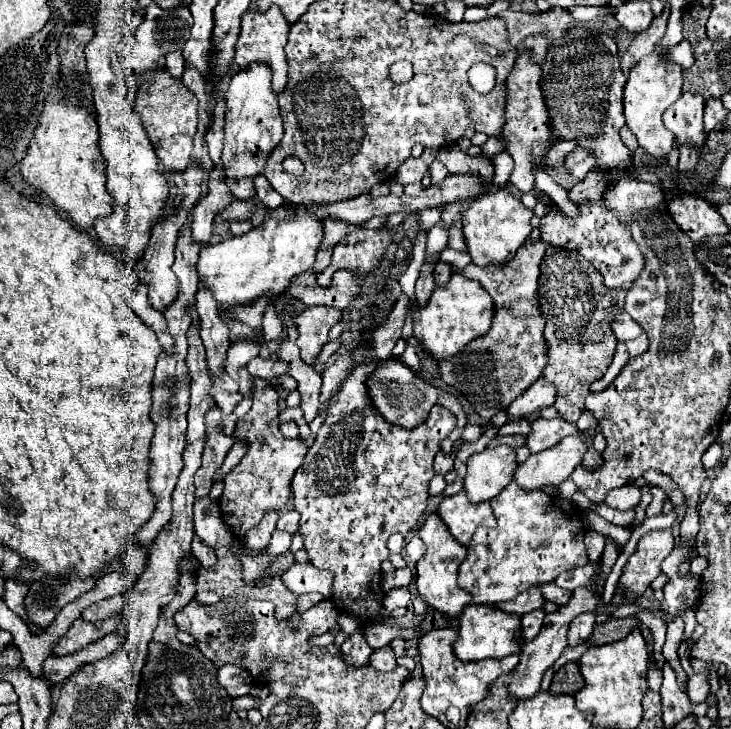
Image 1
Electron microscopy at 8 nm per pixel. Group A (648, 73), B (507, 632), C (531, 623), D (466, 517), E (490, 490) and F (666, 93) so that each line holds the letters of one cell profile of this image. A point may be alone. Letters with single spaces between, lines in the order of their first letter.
A F
B
C
D
E

